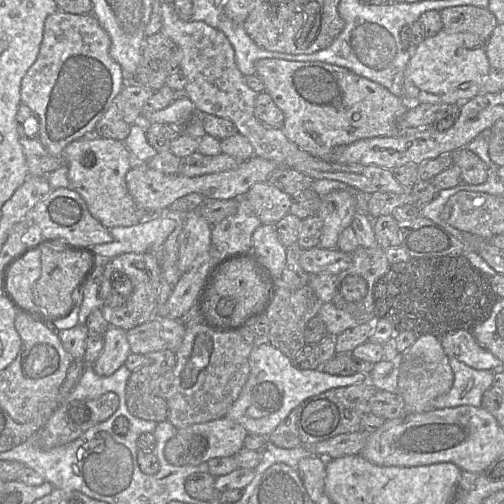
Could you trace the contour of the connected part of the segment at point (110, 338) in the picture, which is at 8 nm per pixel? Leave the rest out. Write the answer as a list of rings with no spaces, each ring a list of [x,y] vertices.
[[[109,326],[103,335],[103,350],[92,365],[94,372],[98,376],[108,377],[125,364],[127,357],[131,353],[126,332],[119,327]]]

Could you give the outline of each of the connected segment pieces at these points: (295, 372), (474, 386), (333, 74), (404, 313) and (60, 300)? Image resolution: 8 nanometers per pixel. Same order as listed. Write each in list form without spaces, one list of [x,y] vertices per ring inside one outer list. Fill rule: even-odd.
[[[270,343],[253,347],[250,356],[250,373],[239,397],[225,417],[242,425],[249,434],[269,436],[275,428],[307,399],[333,388],[363,383],[369,374],[351,376],[330,375],[317,370],[298,370],[292,361]]]
[[[449,357],[454,374],[450,391],[432,401],[434,409],[458,406],[481,407],[483,393],[492,386],[494,374],[491,370],[477,370],[454,357]]]
[[[278,58],[259,59],[255,67],[265,91],[284,113],[284,134],[313,156],[327,157],[336,147],[361,139],[400,134],[398,119],[410,104],[347,68],[321,61]]]
[[[461,255],[411,258],[407,262],[391,265],[391,269],[378,280],[374,289],[374,309],[377,318],[385,318],[394,323],[399,333],[410,331],[418,337],[434,335],[441,339],[441,330],[451,332],[463,330],[470,323],[478,323],[490,316],[497,303],[503,299],[492,287],[492,277]]]
[[[47,246],[41,249],[42,273],[33,288],[33,301],[43,312],[56,317],[68,316],[73,309],[75,294],[92,267],[87,253],[56,251]]]

